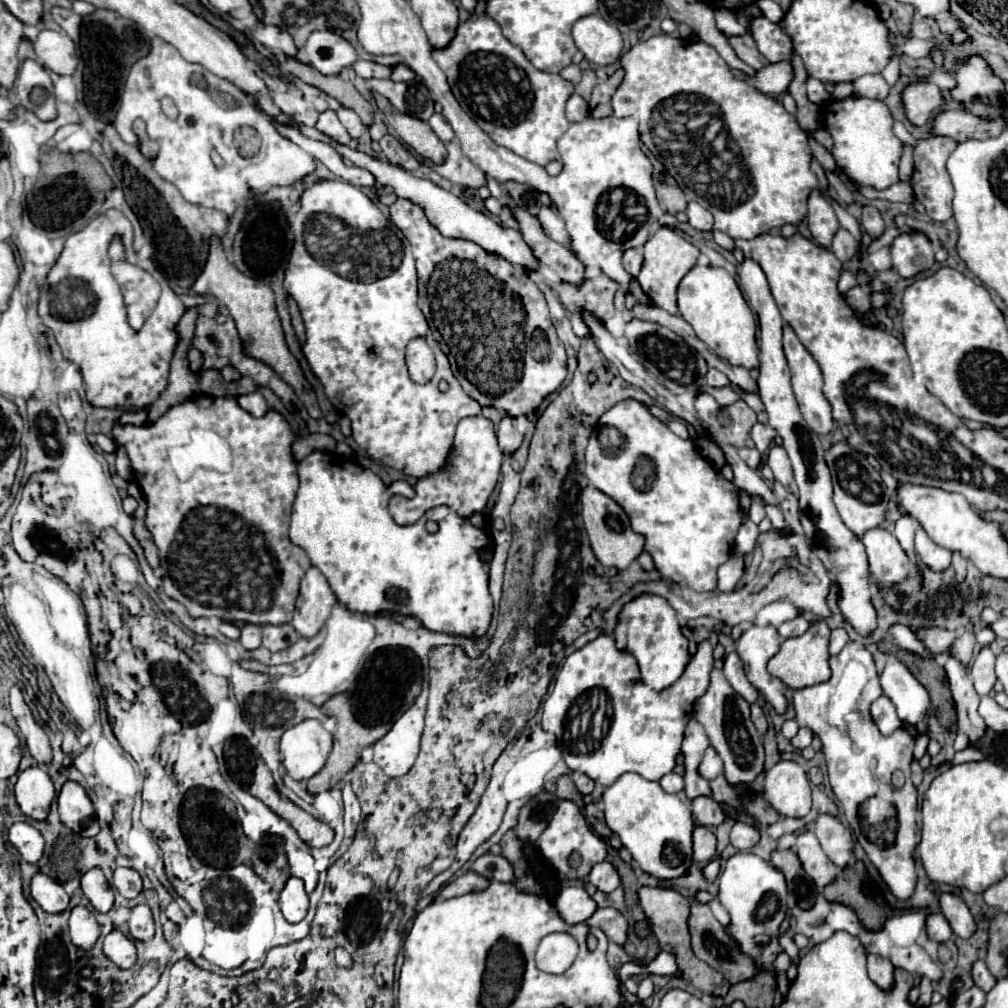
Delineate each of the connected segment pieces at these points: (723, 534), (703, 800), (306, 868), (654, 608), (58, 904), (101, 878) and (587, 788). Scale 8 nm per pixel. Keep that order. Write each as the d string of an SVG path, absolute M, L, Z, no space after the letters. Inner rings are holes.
M635 399L621 401L603 413L599 427L617 429L621 441L617 447L603 449L597 435L591 435L585 453L585 475L589 483L621 505L631 521L631 529L645 537L645 551L653 557L655 569L665 579L687 585L695 591L713 591L717 587L717 569L733 553L735 535L743 519L739 509L739 489L731 481L723 479L723 475L701 455L693 439L677 437Z
M697 797L697 801L691 803L691 811L693 811L697 823L705 825L705 827L717 827L725 819L719 803L713 801L711 797Z
M291 849L291 851L287 851L287 859L289 859L289 865L291 865L291 875L303 879L305 891L311 893L317 885L319 873L313 867L315 861L313 861L309 849Z
M643 595L627 603L619 615L619 625L613 635L619 649L625 649L637 657L641 681L659 691L673 685L691 659L687 653L687 639L681 633L675 609L657 595Z
M37 873L31 879L31 897L47 913L61 913L69 907L69 895L65 893L65 889L43 873Z
M99 867L81 874L81 889L97 911L107 913L113 907L111 885L107 883L107 879Z
M571 773L577 789L583 793L583 795L589 795L593 791L593 781L589 777L585 777L583 773Z

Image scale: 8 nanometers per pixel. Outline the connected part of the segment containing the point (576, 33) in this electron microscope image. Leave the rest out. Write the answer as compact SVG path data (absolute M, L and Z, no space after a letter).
M599 15L581 17L573 25L573 39L589 63L607 67L623 53L623 37L617 27Z

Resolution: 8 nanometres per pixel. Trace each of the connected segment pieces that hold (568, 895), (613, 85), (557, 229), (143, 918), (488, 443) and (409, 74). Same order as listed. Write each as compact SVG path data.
M567 887L557 899L557 911L567 923L581 923L585 917L591 917L595 909L595 901L583 887Z
M617 69L607 81L595 85L595 89L593 89L593 97L591 97L589 105L593 107L593 105L599 105L599 103L609 103L611 97L613 97L613 93L615 93L617 87L621 85L623 77L625 77L625 71L623 71L623 69Z
M541 207L537 219L539 219L539 223L543 225L545 233L547 233L553 241L557 241L557 243L561 243L561 245L565 245L565 247L571 247L571 237L569 237L569 233L567 233L567 229L565 229L565 221L563 221L559 215L555 215L555 213L551 211L551 207Z
M137 905L133 907L131 919L129 919L129 931L133 939L139 941L149 941L155 933L155 925L153 925L153 917L151 917L151 909L147 905Z
M465 417L457 425L457 435L447 467L435 475L419 479L415 485L417 495L413 499L395 499L391 517L397 525L413 525L425 511L437 505L447 505L461 513L461 517L471 517L473 513L483 511L499 481L501 461L503 451L495 441L495 425L485 417Z
M397 65L393 68L390 77L395 82L411 82L415 78L415 72L406 65Z

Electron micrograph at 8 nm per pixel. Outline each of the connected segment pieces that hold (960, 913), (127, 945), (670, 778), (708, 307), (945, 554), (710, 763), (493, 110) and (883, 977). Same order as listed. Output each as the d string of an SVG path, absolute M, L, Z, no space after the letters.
M943 893L939 897L939 905L957 937L969 939L977 931L977 923L961 897L957 897L953 893Z
M111 931L105 939L103 939L103 953L107 959L111 959L119 969L129 969L135 959L137 959L137 953L135 953L135 943L125 937L121 931Z
M667 773L667 775L659 781L659 785L661 785L667 793L679 793L679 791L683 791L683 787L685 787L683 777L677 775L677 773Z
M695 265L679 283L677 303L681 317L693 327L695 335L707 343L719 357L731 365L759 369L759 347L756 341L756 317L745 303L735 279L719 267Z
M921 527L915 533L915 551L931 571L941 573L951 565L951 551L933 543Z
M707 747L705 757L703 757L703 761L701 761L697 771L707 781L713 781L717 775L723 773L723 761L721 761L721 757L717 757L717 751L713 747Z
M479 15L477 19L469 19L459 25L455 39L449 47L441 51L433 51L433 57L437 65L445 71L449 87L463 107L463 111L501 147L513 151L515 155L537 163L547 165L549 161L559 159L557 151L557 139L567 131L569 121L565 119L565 101L573 93L573 85L559 75L543 73L531 65L531 61L525 57L525 53L509 43L501 27L487 15Z
M869 955L867 969L869 969L869 979L883 991L889 991L895 985L895 967L889 959L879 955Z

